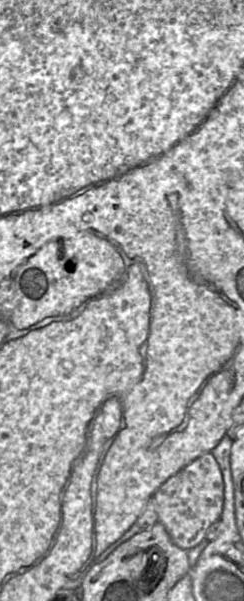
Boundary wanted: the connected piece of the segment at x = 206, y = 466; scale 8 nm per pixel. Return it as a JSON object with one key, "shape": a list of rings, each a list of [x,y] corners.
{"shape":[[[211,452],[205,453],[169,477],[153,494],[160,522],[178,547],[189,550],[206,540],[209,526],[220,519],[224,503],[224,482],[218,462]]]}

